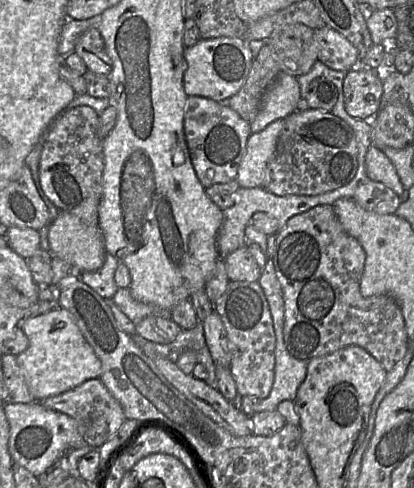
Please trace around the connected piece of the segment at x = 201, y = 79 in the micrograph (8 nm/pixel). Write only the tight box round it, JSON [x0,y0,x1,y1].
[183,37,253,102]

